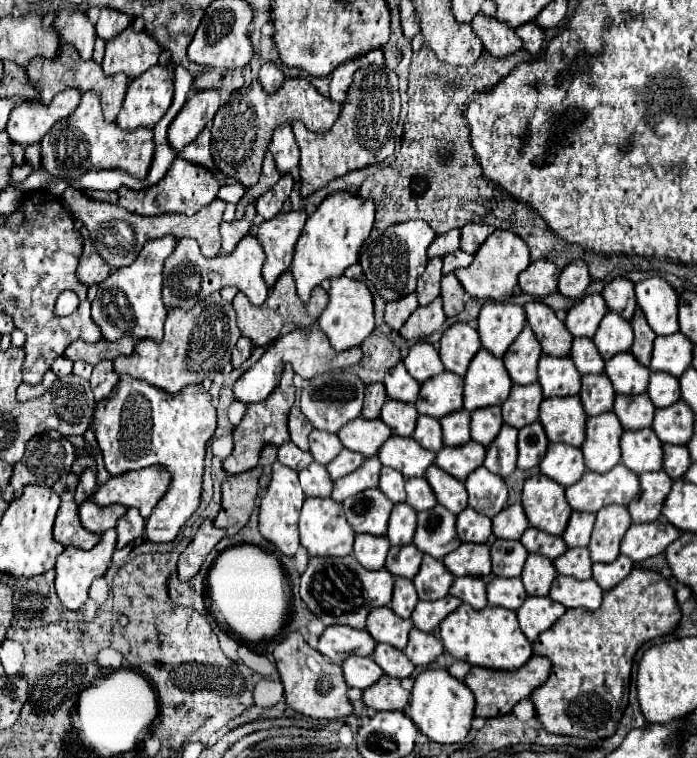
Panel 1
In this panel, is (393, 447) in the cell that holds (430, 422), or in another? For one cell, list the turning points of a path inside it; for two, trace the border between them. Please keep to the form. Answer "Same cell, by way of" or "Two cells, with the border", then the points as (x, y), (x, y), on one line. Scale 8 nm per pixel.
Two cells, with the border (412, 436), (413, 439), (415, 439), (415, 441), (417, 441), (417, 443), (419, 443), (419, 445), (422, 445), (425, 449), (438, 452)

